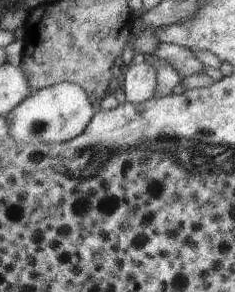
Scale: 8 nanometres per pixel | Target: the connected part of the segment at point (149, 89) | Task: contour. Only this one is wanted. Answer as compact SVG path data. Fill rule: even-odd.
M146 62L137 63L123 69L120 78L120 88L123 90L125 101L131 104L139 104L155 98L157 93L155 69Z

